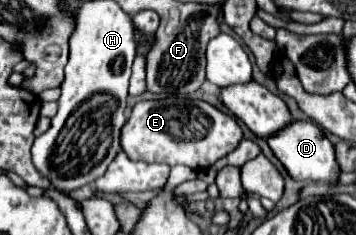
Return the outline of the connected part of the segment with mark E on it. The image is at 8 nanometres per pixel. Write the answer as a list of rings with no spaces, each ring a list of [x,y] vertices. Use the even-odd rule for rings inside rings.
[[[177,96],[137,102],[121,130],[121,146],[131,160],[149,164],[159,162],[167,166],[183,164],[193,170],[213,166],[219,158],[233,152],[241,140],[243,130],[235,118],[223,114],[203,100]]]

